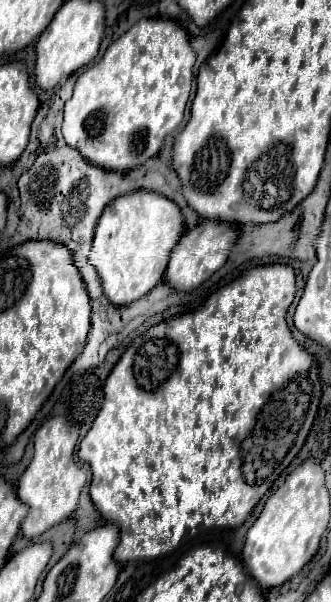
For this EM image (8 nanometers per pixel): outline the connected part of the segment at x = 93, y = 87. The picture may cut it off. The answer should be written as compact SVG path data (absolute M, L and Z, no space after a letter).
M141 18L131 30L121 34L103 54L101 62L85 70L77 84L71 100L65 104L63 136L71 148L77 148L91 164L127 172L149 158L157 156L167 134L171 134L185 116L185 106L191 92L195 52L189 44L189 34L175 20Z

